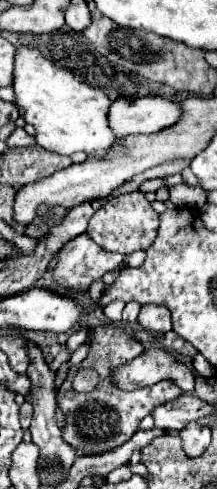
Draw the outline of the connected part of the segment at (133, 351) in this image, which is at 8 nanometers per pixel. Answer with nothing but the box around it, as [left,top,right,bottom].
[56,324,182,456]

